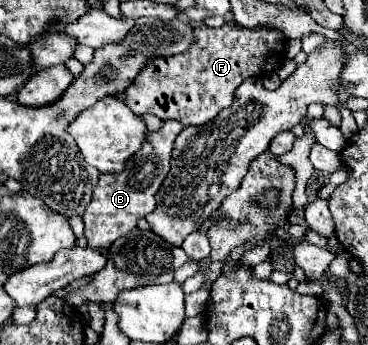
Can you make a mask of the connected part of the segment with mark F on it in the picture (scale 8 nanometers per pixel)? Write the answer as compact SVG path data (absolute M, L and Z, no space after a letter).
M222 25L218 29L194 29L194 41L180 55L152 59L126 89L128 107L136 115L152 113L158 119L176 119L184 127L204 125L234 101L236 87L250 77L274 73L286 57L286 39L278 29L240 29Z

